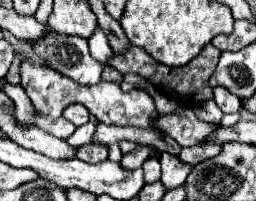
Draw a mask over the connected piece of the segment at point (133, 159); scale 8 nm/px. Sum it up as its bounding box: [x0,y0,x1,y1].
[120,146,152,170]

